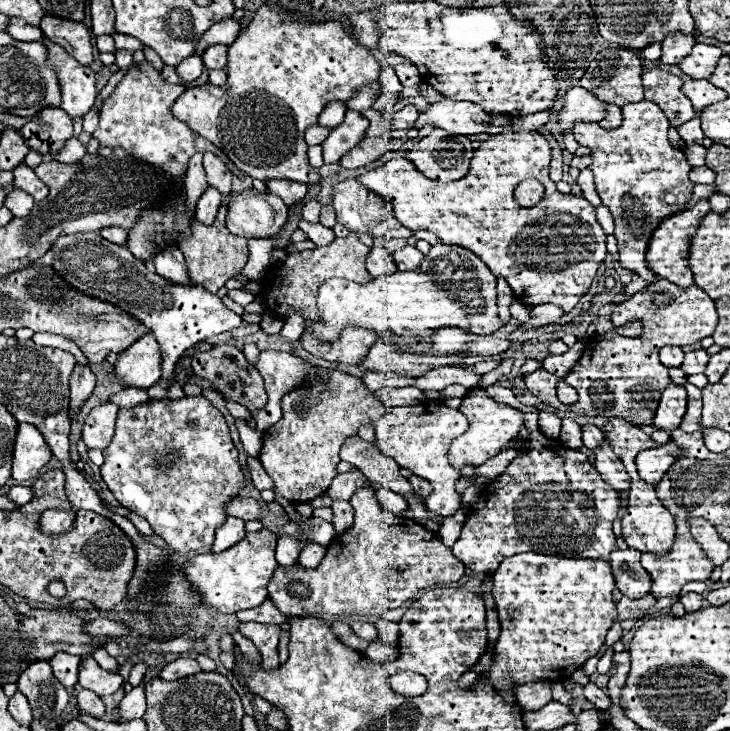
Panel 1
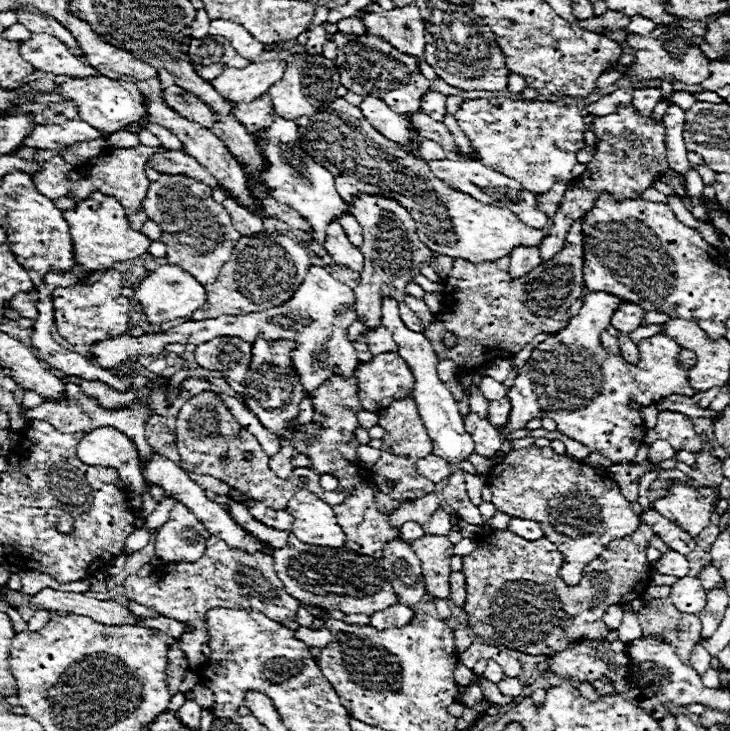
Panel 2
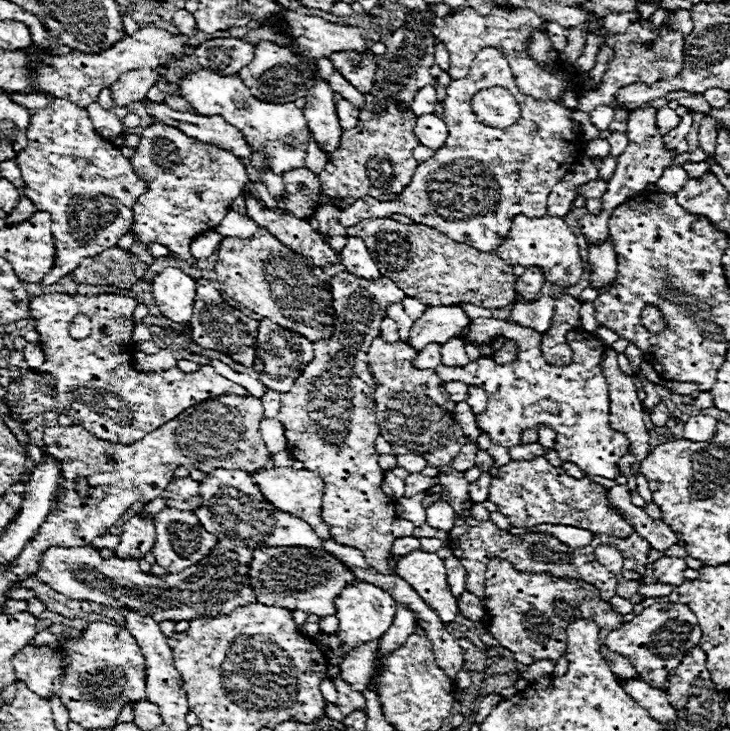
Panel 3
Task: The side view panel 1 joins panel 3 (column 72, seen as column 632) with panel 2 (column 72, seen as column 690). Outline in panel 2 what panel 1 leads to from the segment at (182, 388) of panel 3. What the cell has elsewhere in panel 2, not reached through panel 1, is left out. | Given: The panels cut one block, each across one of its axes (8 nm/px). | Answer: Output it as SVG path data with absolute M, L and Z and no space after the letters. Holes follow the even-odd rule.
M114 268L106 270L94 284L74 284L72 288L56 288L52 292L56 332L70 344L98 342L108 336L118 336L128 328L130 298L120 294L122 274Z

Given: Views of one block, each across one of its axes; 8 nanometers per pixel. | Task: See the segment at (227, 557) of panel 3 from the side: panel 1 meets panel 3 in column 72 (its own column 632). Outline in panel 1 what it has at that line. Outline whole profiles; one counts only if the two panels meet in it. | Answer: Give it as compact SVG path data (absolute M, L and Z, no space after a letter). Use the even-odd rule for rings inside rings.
M626 548L626 550L612 552L610 568L614 574L616 586L624 596L638 600L650 592L652 580L640 564L640 552L638 550Z

